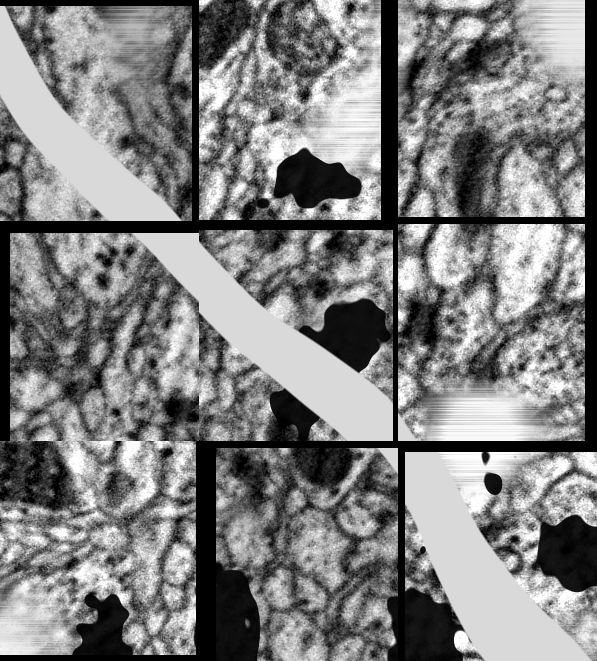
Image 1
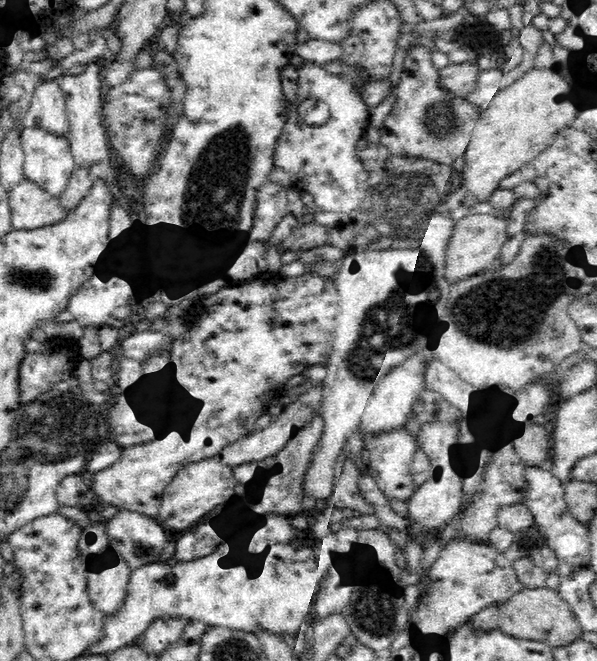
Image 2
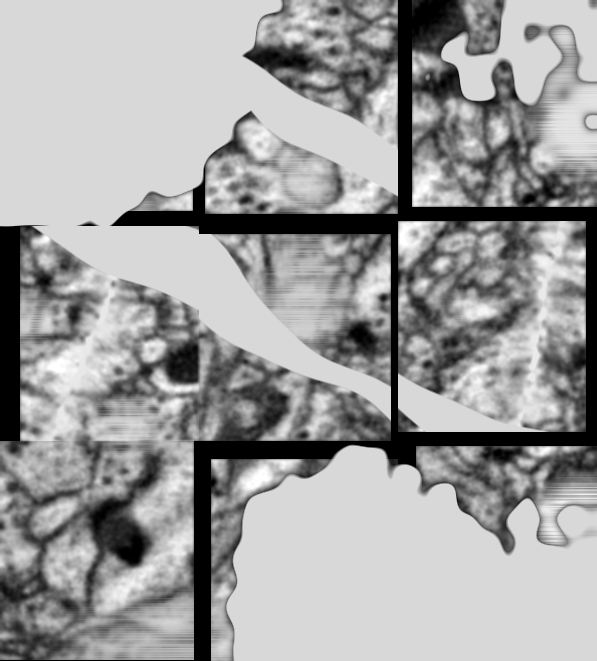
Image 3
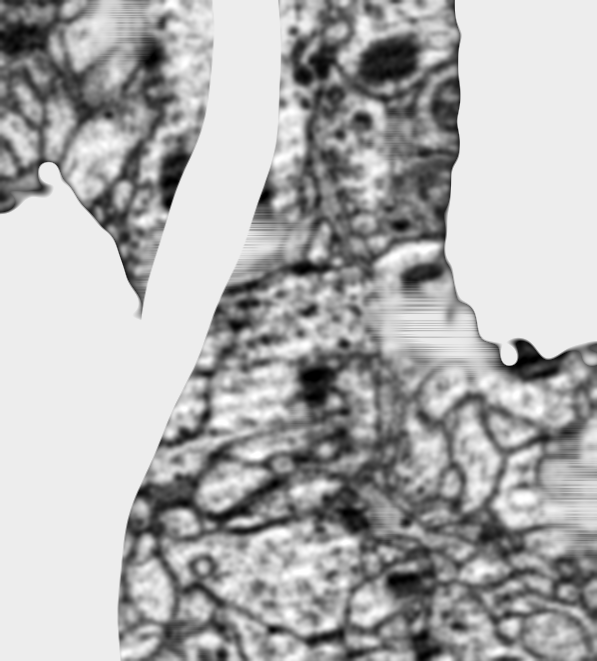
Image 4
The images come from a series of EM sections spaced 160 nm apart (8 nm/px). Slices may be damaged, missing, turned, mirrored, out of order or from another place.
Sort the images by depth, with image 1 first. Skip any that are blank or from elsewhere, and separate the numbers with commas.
1, 3, 4, 2

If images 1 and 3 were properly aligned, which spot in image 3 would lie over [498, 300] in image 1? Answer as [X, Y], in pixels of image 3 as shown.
[100, 597]

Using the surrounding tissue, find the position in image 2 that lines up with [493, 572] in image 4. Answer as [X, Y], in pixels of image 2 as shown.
[474, 549]

